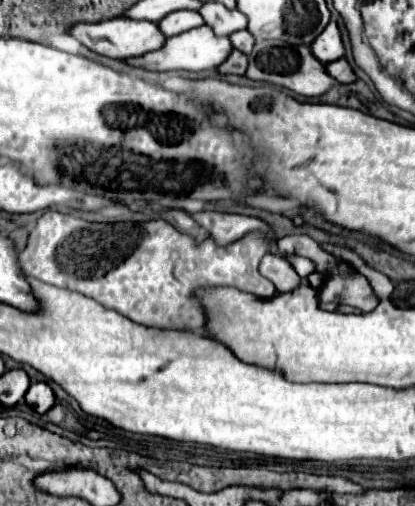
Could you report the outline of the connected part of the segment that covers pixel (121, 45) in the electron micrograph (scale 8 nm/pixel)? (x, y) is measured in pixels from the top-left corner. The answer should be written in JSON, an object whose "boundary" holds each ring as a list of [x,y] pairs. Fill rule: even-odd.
{"boundary":[[[116,17],[116,19],[108,19],[108,21],[100,21],[100,23],[80,23],[74,25],[70,29],[70,35],[76,37],[80,43],[84,43],[88,49],[106,55],[106,57],[114,57],[114,59],[132,59],[132,57],[142,57],[150,51],[158,51],[164,47],[166,43],[166,35],[160,31],[158,23],[152,21],[134,21],[134,19],[126,19],[126,17]]]}

